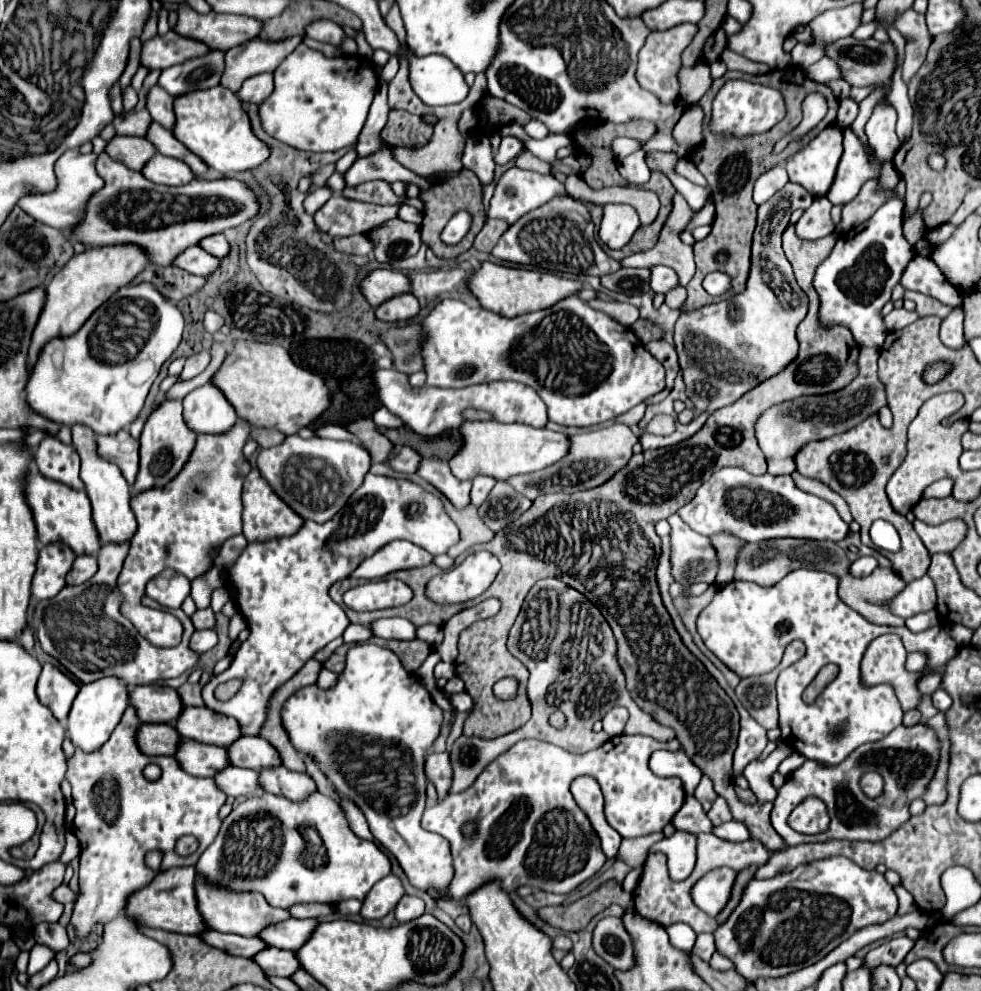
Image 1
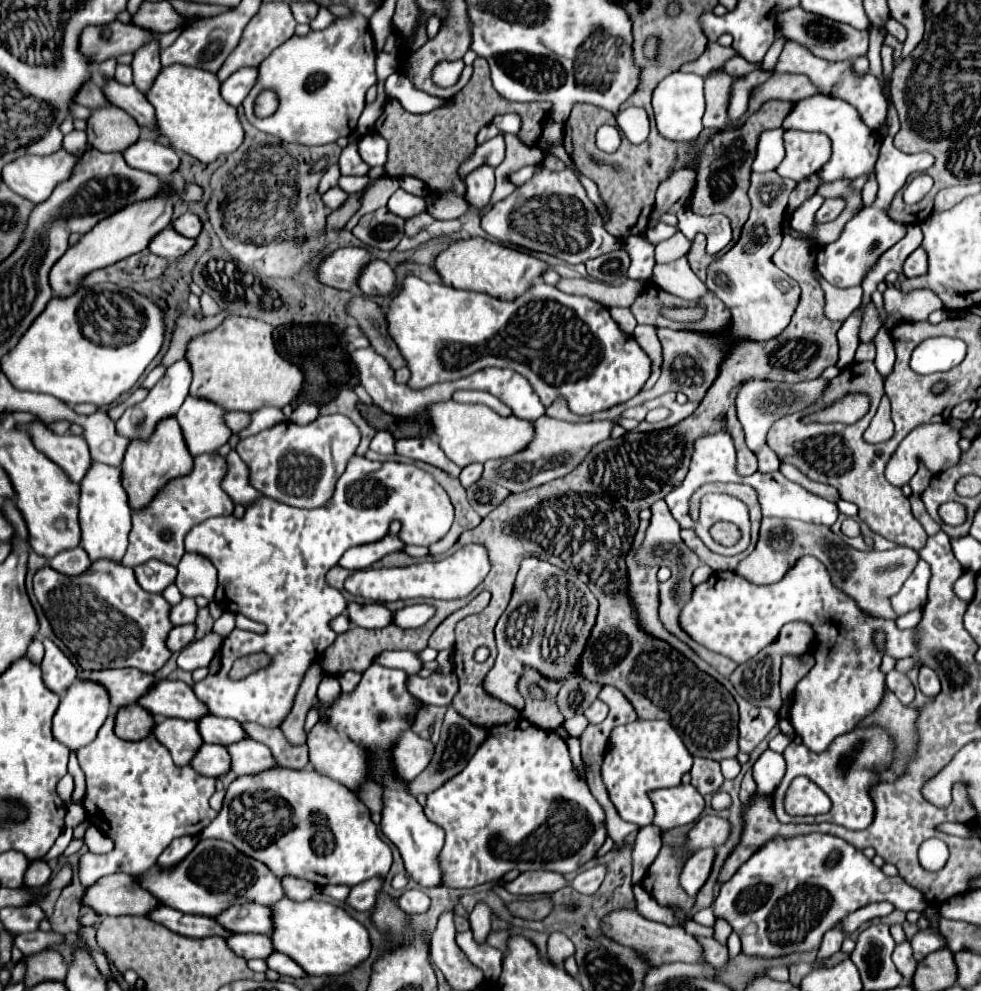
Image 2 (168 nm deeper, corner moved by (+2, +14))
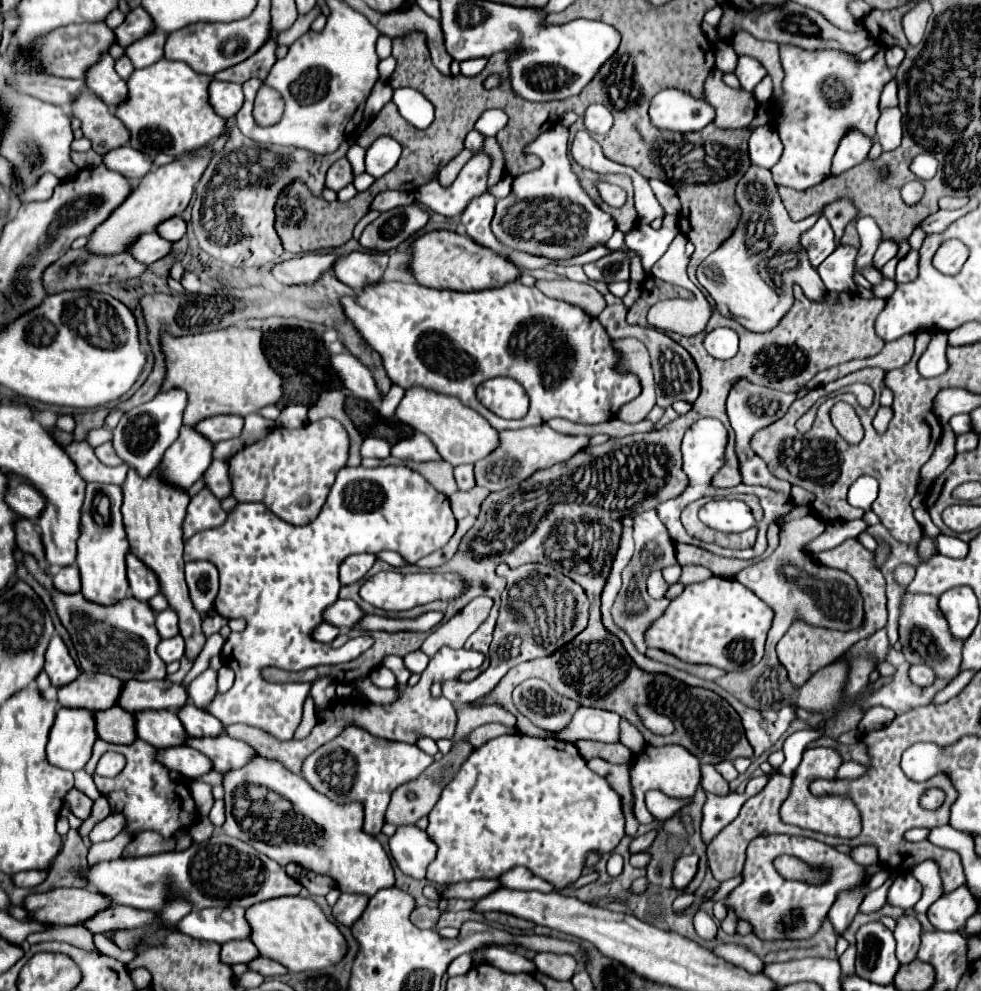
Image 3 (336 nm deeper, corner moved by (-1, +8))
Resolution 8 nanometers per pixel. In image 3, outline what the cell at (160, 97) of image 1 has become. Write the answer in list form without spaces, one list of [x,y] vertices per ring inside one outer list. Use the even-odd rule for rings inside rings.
[[[158,28],[158,30],[154,30],[154,32],[150,32],[148,36],[136,40],[134,44],[130,44],[126,56],[132,60],[132,64],[134,64],[136,70],[148,68],[148,66],[152,66],[154,62],[158,62],[158,60],[164,58],[166,38],[168,38],[168,32],[162,32],[162,30]]]

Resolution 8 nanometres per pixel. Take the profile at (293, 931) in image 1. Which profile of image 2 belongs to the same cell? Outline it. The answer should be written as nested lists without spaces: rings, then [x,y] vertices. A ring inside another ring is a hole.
[[[255,902],[229,906],[215,920],[231,932],[255,932],[255,934],[269,934],[271,932],[271,912],[265,906]]]

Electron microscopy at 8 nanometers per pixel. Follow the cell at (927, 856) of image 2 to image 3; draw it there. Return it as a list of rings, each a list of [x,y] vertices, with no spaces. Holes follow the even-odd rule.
[[[924,860],[918,866],[912,868],[912,874],[918,878],[918,882],[924,886],[924,894],[920,902],[914,906],[916,914],[924,914],[930,904],[938,898],[938,892],[942,892],[942,882],[940,882],[940,866],[934,860]]]

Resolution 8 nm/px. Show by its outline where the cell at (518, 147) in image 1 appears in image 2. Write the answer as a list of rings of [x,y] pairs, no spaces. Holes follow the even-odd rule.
[[[499,134],[499,136],[483,142],[483,144],[479,144],[473,150],[473,154],[459,166],[459,172],[457,174],[459,174],[459,178],[465,180],[479,166],[489,164],[489,166],[495,168],[495,166],[499,166],[503,162],[503,158],[505,158],[505,142],[503,142],[503,136]]]

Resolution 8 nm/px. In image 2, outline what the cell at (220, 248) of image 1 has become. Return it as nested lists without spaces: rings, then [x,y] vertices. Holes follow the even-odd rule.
[[[183,212],[179,218],[171,222],[173,230],[177,230],[181,236],[195,238],[201,232],[201,220],[193,212]]]

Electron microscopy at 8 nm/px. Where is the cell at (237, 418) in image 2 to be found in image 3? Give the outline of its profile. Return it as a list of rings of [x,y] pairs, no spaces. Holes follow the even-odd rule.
[[[212,416],[208,420],[198,422],[196,430],[202,432],[212,442],[222,442],[240,436],[242,426],[244,426],[242,416]]]

